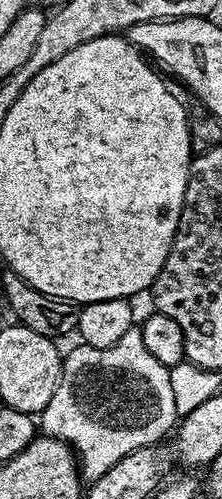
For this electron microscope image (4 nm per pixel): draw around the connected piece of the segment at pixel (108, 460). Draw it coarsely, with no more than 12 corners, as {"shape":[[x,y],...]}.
{"shape":[[138,327],[80,343],[41,413],[90,482],[176,427]]}

